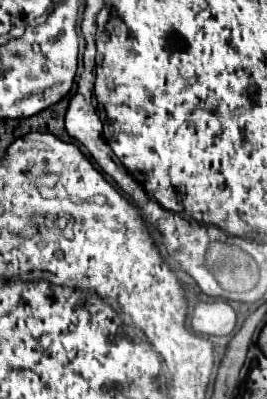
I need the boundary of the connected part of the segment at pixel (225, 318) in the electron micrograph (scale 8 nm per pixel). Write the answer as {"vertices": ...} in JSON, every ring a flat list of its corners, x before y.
{"vertices":[[199,302,193,310,193,330,197,334,207,334,207,336,227,336,233,332,237,324,237,314,235,310,223,302]]}

